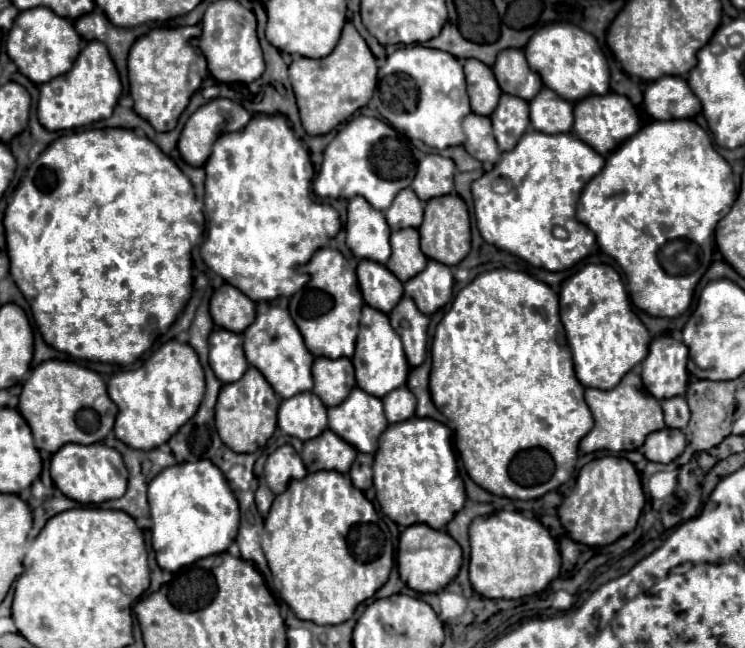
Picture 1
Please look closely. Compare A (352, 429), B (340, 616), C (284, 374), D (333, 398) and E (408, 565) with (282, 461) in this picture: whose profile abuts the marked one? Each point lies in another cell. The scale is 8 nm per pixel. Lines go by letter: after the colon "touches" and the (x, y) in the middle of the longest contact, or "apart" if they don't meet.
A: apart
B: touches (292, 481)
C: apart
D: apart
E: apart

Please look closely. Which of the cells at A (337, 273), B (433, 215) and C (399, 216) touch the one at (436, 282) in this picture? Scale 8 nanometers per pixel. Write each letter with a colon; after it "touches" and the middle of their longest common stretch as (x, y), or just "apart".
A: apart
B: touches (440, 262)
C: apart

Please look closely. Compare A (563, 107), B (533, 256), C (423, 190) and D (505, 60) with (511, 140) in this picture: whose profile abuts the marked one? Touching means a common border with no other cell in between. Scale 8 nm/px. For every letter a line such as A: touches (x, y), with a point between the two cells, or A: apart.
A: touches (528, 114)
B: touches (517, 142)
C: apart
D: touches (515, 97)

